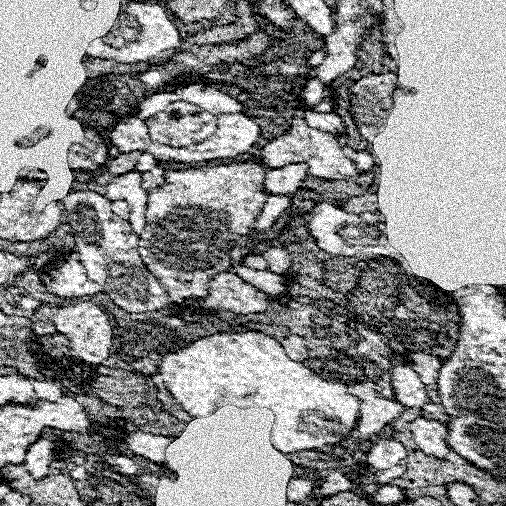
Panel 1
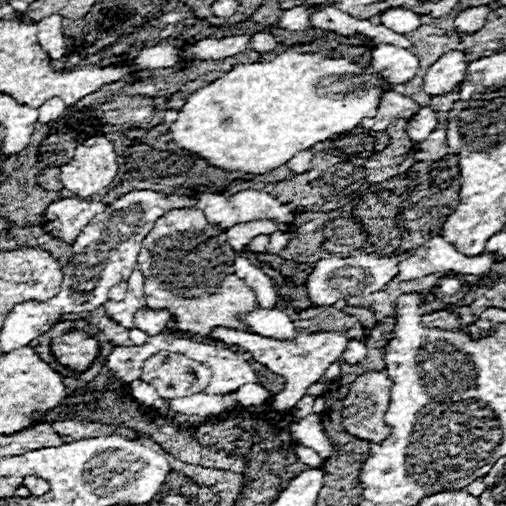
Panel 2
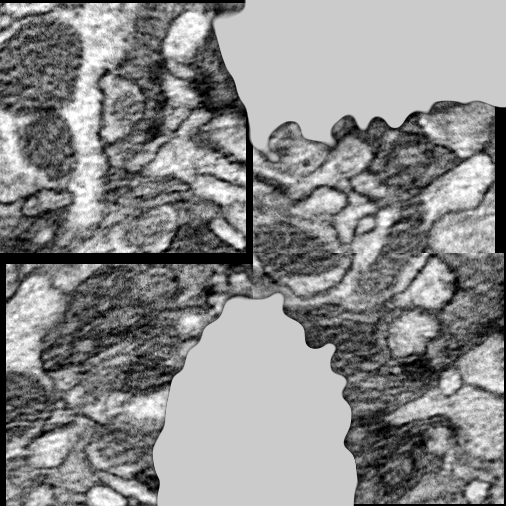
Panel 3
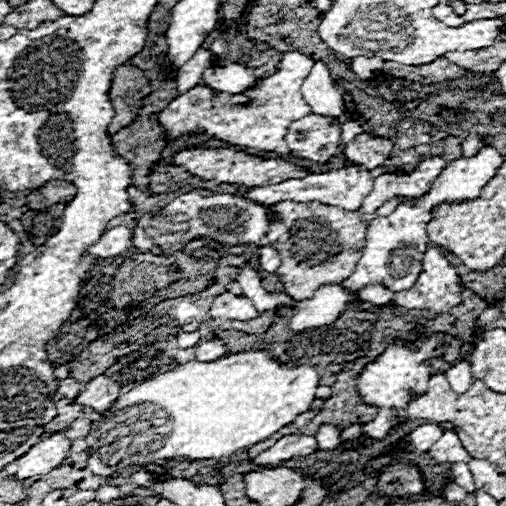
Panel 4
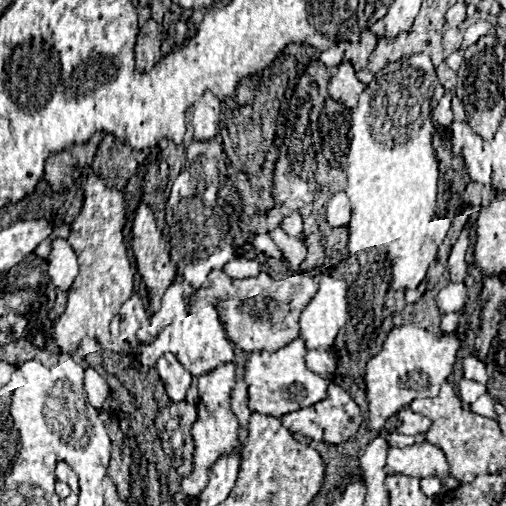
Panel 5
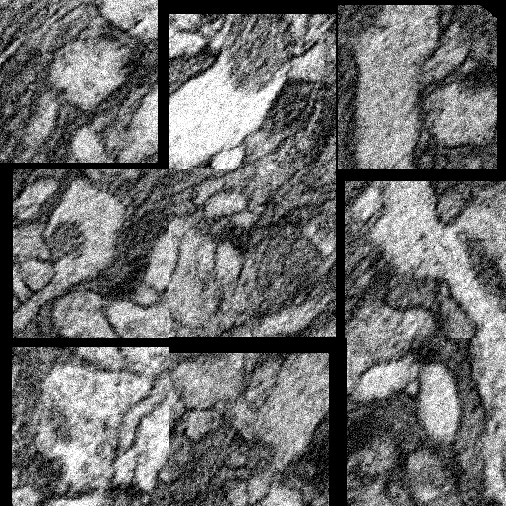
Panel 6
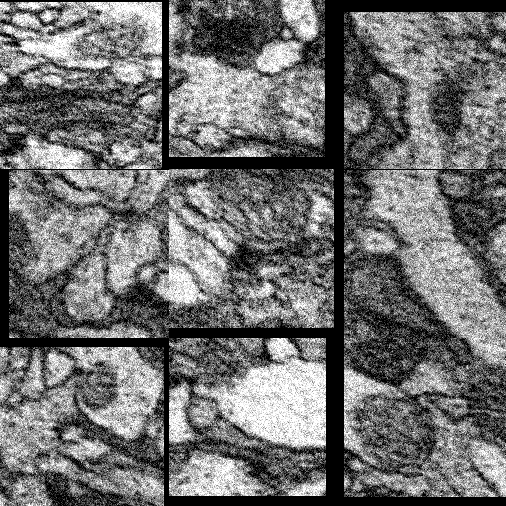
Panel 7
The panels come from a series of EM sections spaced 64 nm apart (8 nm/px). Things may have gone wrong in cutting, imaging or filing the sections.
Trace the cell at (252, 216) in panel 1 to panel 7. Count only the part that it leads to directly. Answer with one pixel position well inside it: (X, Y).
(212, 271)

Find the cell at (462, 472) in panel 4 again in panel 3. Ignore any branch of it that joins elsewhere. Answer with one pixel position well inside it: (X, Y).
(467, 473)

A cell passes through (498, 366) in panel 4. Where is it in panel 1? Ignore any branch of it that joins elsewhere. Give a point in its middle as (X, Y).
(17, 388)

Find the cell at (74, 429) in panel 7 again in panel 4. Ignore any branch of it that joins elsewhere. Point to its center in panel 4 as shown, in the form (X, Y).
(424, 436)

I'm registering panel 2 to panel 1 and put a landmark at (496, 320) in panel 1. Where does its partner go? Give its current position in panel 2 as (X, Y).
(498, 198)

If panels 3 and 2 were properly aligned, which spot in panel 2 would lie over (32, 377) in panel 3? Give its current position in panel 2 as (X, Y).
(470, 147)

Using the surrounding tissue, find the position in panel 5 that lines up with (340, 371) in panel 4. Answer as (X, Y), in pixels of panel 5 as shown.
(392, 320)

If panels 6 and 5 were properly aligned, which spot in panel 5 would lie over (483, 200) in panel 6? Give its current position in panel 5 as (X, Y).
(126, 23)

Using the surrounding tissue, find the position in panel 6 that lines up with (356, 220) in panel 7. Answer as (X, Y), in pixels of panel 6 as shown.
(355, 238)

